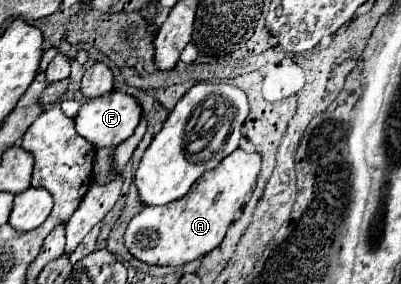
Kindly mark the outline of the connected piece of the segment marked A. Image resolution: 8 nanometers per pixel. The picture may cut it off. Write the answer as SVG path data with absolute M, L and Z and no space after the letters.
M243 149L233 151L217 169L205 173L205 177L201 177L201 181L197 181L197 185L193 185L185 197L181 197L181 201L163 207L145 205L143 211L127 225L125 247L135 259L147 265L175 267L207 255L221 245L227 227L235 221L235 213L245 207L257 183L259 171L261 157L257 153L245 153Z

